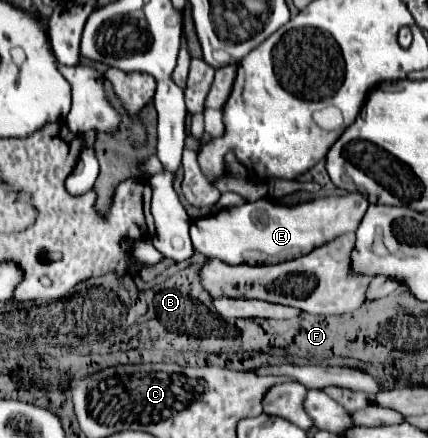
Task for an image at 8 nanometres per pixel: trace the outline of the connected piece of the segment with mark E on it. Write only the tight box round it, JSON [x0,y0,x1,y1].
[191,194,369,264]

